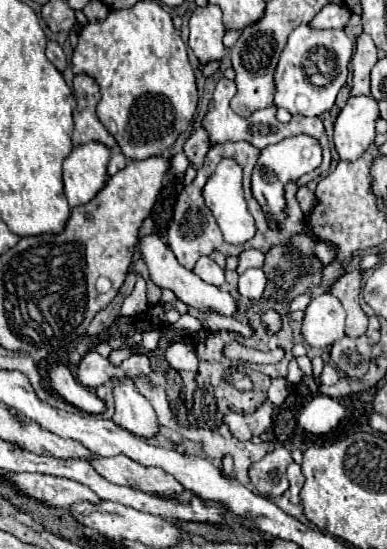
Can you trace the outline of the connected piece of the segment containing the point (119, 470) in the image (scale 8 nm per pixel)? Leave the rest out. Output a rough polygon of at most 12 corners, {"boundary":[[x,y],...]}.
{"boundary":[[124,455],[90,463],[110,483],[148,495],[186,491],[162,469]]}

